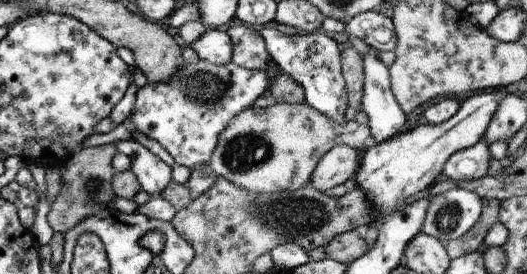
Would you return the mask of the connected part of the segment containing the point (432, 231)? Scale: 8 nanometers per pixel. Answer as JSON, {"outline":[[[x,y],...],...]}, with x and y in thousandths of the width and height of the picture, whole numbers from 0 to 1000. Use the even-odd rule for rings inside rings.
{"outline":[[[861,686],[816,719],[801,850],[843,894],[879,865],[909,807],[917,752],[911,712],[882,686]]]}

